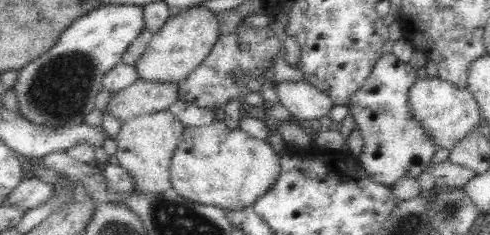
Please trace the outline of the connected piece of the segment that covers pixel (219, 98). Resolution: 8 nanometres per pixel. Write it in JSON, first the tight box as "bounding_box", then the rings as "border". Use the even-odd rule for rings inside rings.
{"bounding_box":[177,24,287,120],"border":[[[244,24],[234,32],[234,34],[226,34],[226,36],[219,36],[218,41],[212,47],[212,50],[206,54],[206,58],[194,67],[194,70],[181,80],[177,82],[178,85],[178,99],[182,102],[194,104],[199,108],[208,108],[213,111],[215,118],[221,120],[226,118],[222,106],[230,99],[238,101],[242,100],[242,96],[248,92],[258,93],[264,84],[270,82],[272,70],[262,72],[262,68],[272,68],[272,56],[285,56],[287,54],[284,46],[278,42],[274,32],[270,28],[266,30],[250,30],[244,28]],[[232,70],[244,70],[246,76],[238,78],[232,76]]]}

